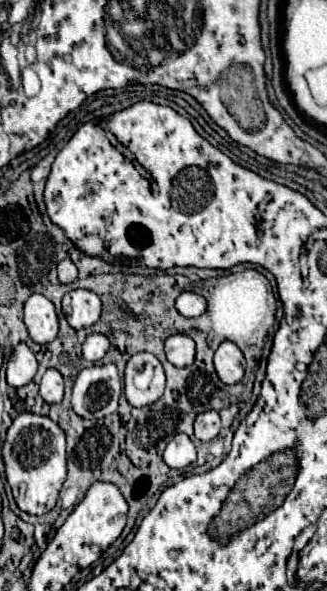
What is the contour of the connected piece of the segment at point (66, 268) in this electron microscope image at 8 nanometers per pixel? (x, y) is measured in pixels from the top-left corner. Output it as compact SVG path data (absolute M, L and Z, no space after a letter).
M62 260L62 262L58 264L58 280L60 280L62 284L74 282L76 276L78 276L78 270L76 270L76 266L72 264L72 260Z

